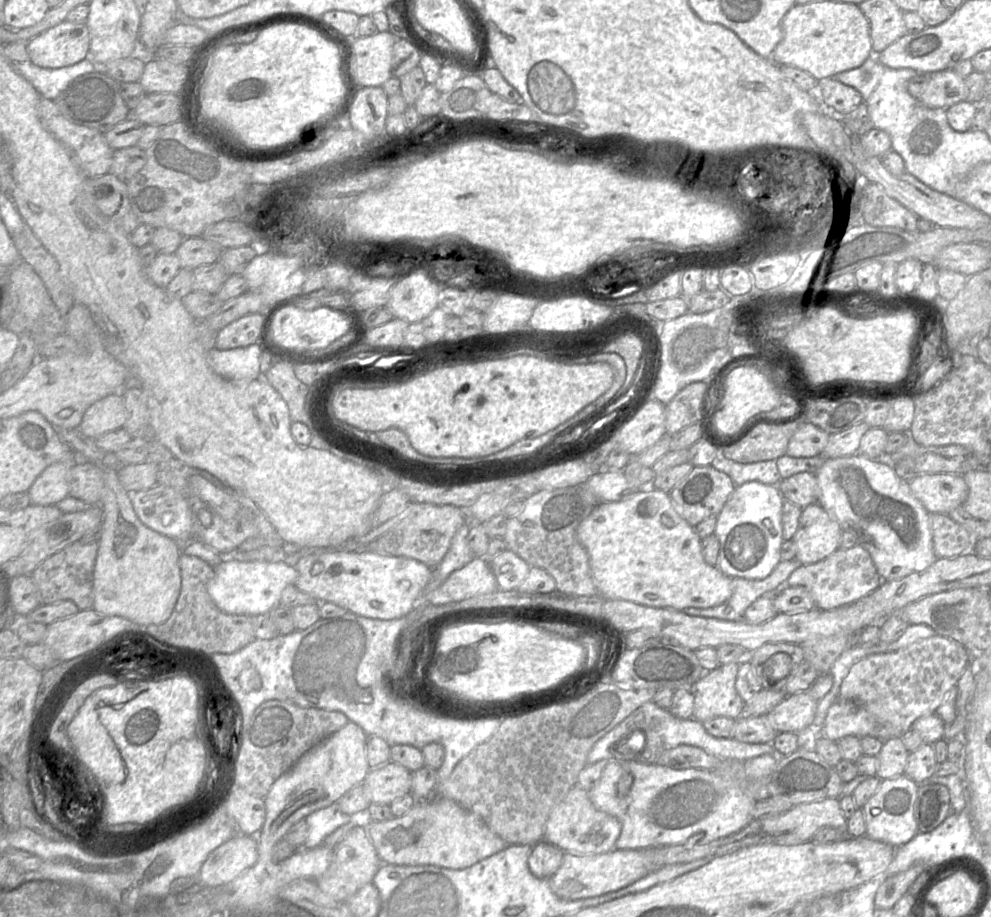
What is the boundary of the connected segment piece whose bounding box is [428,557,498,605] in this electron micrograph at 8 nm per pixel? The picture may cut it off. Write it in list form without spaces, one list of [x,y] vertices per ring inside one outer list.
[[[475,557],[464,567],[452,572],[444,583],[428,595],[428,603],[445,605],[498,590],[489,561]]]

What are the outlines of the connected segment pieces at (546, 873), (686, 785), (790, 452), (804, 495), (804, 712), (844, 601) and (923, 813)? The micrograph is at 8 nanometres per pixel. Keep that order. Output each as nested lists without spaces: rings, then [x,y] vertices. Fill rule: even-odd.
[[[541,840],[532,846],[528,867],[535,877],[549,879],[560,868],[563,857],[564,852],[561,849]]]
[[[618,747],[615,748],[609,763],[606,765],[605,769],[602,772],[599,782],[591,791],[589,791],[590,800],[596,809],[602,812],[605,812],[611,816],[614,816],[621,822],[621,825],[622,825],[621,833],[615,844],[615,848],[617,849],[636,850],[636,849],[646,849],[646,848],[660,847],[660,846],[666,846],[666,845],[685,844],[690,837],[698,833],[704,833],[704,836],[697,842],[697,844],[699,845],[707,844],[713,840],[737,833],[754,819],[754,808],[757,801],[754,800],[748,794],[747,790],[744,787],[742,787],[740,784],[732,780],[726,780],[721,776],[715,774],[712,770],[696,769],[696,768],[677,770],[677,769],[672,769],[672,768],[660,765],[658,763],[649,764],[649,763],[644,763],[642,761],[630,759],[630,758],[636,758],[636,756],[631,756],[623,751],[622,753],[620,753],[618,752]],[[625,772],[632,775],[633,783],[629,791],[629,794],[623,798],[620,798],[617,794],[617,785],[620,778]]]
[[[805,421],[791,437],[786,454],[791,457],[812,457],[822,454],[829,434]]]
[[[801,472],[782,479],[778,489],[785,501],[802,509],[818,501],[817,479],[813,473]]]
[[[798,692],[784,698],[766,716],[778,733],[799,733],[813,723],[817,702],[808,692]]]
[[[859,543],[852,548],[838,548],[825,559],[801,565],[795,569],[788,580],[787,586],[804,587],[813,598],[816,608],[831,610],[851,604],[876,590],[882,583],[869,552]]]
[[[920,784],[915,807],[918,830],[923,833],[937,828],[951,813],[950,793],[942,784]]]

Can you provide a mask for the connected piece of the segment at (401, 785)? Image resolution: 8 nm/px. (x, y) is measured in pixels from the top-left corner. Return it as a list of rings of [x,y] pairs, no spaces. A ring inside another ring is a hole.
[[[390,760],[380,767],[370,769],[361,785],[370,803],[391,805],[411,793],[412,772]]]

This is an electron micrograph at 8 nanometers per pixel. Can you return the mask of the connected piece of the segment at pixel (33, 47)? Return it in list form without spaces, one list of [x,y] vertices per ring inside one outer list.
[[[65,20],[27,43],[29,61],[49,69],[70,66],[85,59],[90,44],[85,23]]]

